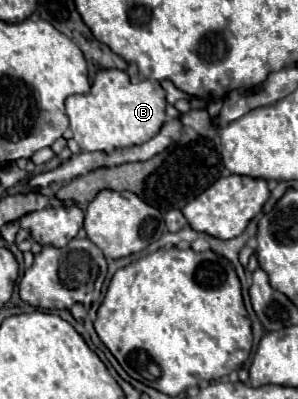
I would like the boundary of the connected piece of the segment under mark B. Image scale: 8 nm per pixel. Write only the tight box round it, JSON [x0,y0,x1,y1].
[66,70,166,152]

